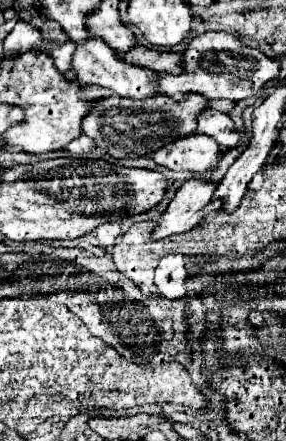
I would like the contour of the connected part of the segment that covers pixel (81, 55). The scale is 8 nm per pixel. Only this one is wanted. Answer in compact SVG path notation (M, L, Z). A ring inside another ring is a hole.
M90 38L86 44L78 46L72 68L78 72L78 82L82 86L94 84L94 86L110 88L120 98L150 98L150 96L160 94L158 86L154 86L154 82L158 80L158 74L154 74L154 70L126 64L106 42L98 40L98 38Z

